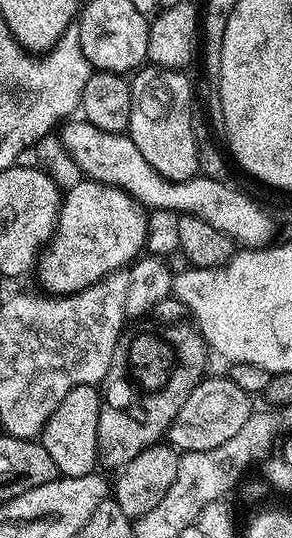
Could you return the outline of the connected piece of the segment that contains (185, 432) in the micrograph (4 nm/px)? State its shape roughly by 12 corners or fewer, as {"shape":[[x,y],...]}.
{"shape":[[224,375],[202,380],[167,433],[178,453],[226,444],[253,415]]}

